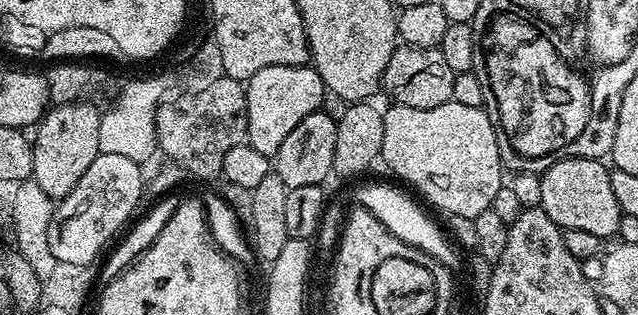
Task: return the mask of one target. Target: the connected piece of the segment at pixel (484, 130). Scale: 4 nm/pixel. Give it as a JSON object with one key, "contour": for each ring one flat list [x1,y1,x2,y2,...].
{"contour":[[455,101,434,109,416,109,397,105,390,107,389,111,383,112,384,132,380,159,401,179,399,180,401,184,411,188,425,204,433,203,438,210,444,211,445,216,458,214,460,217,475,219,478,213,489,210,495,204,492,202,500,191,500,182,503,181,505,172,502,170,498,153,496,126,484,107,471,107]]}

